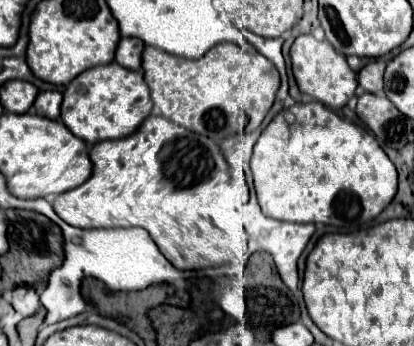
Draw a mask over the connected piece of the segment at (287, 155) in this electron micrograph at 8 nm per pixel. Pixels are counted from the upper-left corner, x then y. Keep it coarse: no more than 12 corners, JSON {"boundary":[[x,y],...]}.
{"boundary":[[322,102],[280,110],[250,160],[262,212],[360,230],[398,174]]}

